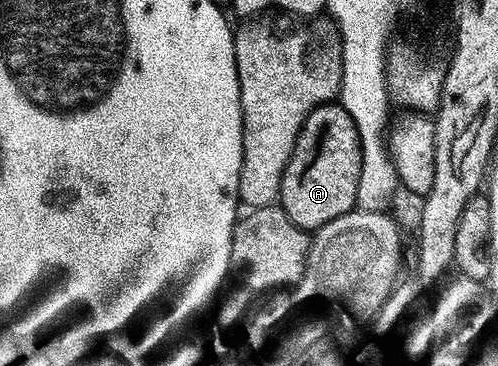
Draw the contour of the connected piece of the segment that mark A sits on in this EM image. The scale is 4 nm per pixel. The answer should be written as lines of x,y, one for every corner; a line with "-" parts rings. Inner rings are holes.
341,103
318,105
306,117
302,130
298,133
296,143
292,147
292,155
282,172
282,181
278,184
278,201
282,210
307,231
318,229
324,223
350,212
358,205
358,188
360,187
360,135
356,131
356,123
352,123
352,115
344,111

